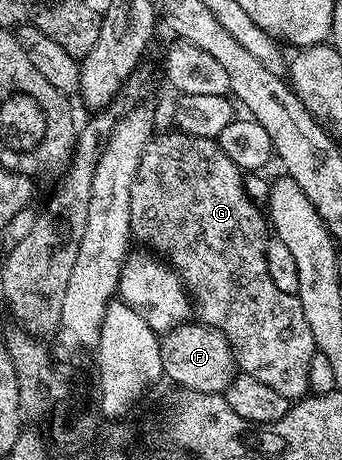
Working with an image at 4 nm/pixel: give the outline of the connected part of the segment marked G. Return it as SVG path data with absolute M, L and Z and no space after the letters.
M169 131L164 133L163 136L158 134L150 139L146 143L144 154L140 158L140 166L136 170L136 178L132 182L132 198L130 199L131 237L137 243L138 240L142 243L139 245L153 250L174 269L174 273L182 279L182 284L186 287L186 294L190 298L193 315L207 328L215 328L217 332L224 336L234 352L234 363L241 371L248 373L252 378L257 378L260 382L265 382L267 386L272 386L272 390L277 390L280 394L284 394L284 398L297 402L310 392L308 365L312 362L312 354L316 351L314 339L312 338L312 329L308 327L308 322L304 318L304 308L300 306L297 295L284 294L284 290L280 290L280 286L274 284L274 279L268 270L266 262L268 224L264 219L263 213L262 216L258 213L259 205L251 200L250 195L246 192L244 172L232 162L231 158L228 158L228 155L224 154L217 139L209 140L199 136L190 136L187 132Z

